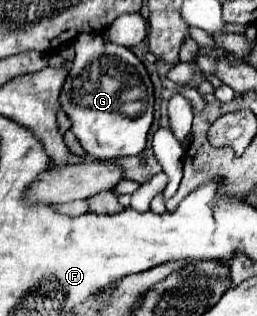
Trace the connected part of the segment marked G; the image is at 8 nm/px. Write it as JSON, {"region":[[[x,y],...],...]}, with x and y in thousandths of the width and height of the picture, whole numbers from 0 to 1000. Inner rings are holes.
{"region":[[[304,104],[288,130],[296,187],[272,199],[272,231],[233,294],[233,326],[280,383],[280,415],[311,440],[327,478],[366,503],[459,503],[545,491],[568,472],[576,415],[599,383],[599,275],[553,193],[490,149],[397,136],[381,104]]]}

